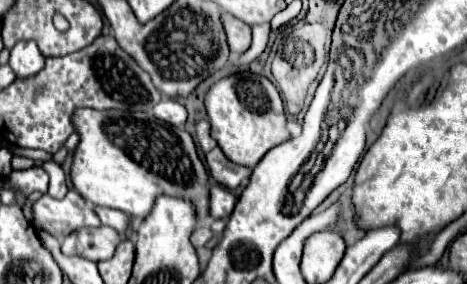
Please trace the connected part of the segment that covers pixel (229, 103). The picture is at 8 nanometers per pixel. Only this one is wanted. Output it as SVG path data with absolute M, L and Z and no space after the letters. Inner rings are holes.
M238 72L238 74L232 74L232 76L226 76L222 80L218 80L204 96L204 106L206 106L206 112L208 112L208 118L210 118L210 124L212 124L212 138L218 142L218 146L226 152L226 156L236 162L236 164L242 164L242 166L248 166L248 168L254 168L262 156L282 144L284 140L290 138L288 130L286 130L286 114L284 114L284 104L282 104L282 98L280 98L280 92L276 90L276 86L264 78L264 76L252 76L248 72Z

